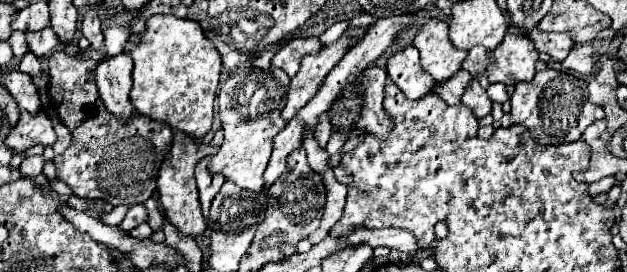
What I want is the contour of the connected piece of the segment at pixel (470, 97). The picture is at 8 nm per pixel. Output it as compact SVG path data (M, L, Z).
M473 79L473 81L467 85L467 89L465 89L463 97L461 97L461 103L467 105L477 119L489 115L489 113L491 113L491 105L493 105L493 103L489 101L485 89L479 85L477 79Z

